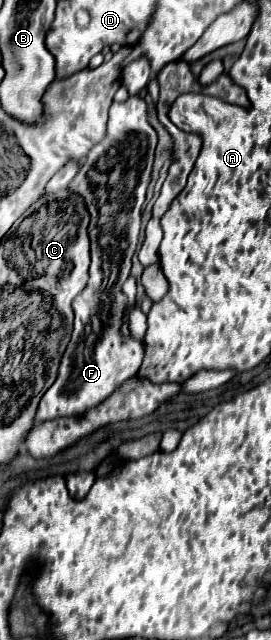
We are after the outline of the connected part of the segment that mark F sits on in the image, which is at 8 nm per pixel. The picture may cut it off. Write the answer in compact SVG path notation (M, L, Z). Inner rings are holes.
M133 95L125 103L113 103L109 109L105 139L89 151L79 173L69 183L69 189L85 199L91 215L89 283L73 301L73 335L61 357L59 377L39 401L35 415L37 421L81 415L89 407L95 407L107 399L125 379L139 371L143 345L133 337L123 339L119 335L125 311L125 295L121 285L129 277L131 257L139 239L139 215L147 185L151 181L155 145L157 133L147 121L145 101Z

